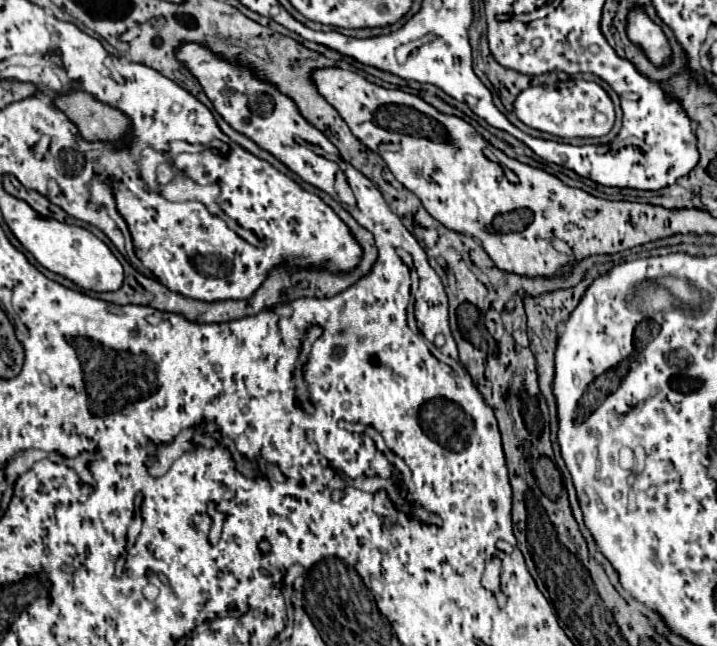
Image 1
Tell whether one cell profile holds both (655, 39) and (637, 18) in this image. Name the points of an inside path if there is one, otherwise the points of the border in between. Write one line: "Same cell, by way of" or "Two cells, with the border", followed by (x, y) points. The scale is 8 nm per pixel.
Same cell, by way of (642, 33)

